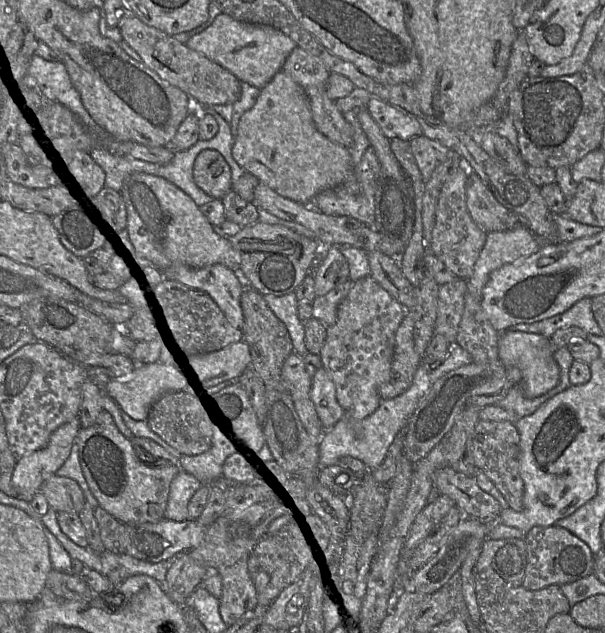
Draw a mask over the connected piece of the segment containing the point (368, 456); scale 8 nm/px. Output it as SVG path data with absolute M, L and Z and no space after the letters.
M457 341L450 344L447 357L438 368L431 369L429 364L421 362L412 384L405 392L394 398L381 400L378 408L364 419L352 420L345 417L330 430L325 431L319 440L319 465L322 467L333 466L338 464L342 457L350 456L359 459L369 471L376 470L383 463L395 437L407 424L410 416L432 384L441 376L472 362L471 355Z

